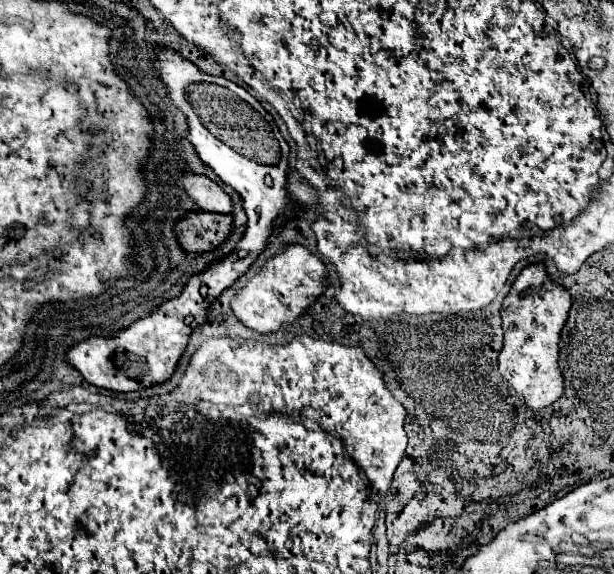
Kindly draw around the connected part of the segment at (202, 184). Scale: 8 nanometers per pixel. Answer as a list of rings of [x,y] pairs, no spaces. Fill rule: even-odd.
[[[185,175],[181,183],[183,183],[187,195],[191,195],[191,199],[203,211],[213,211],[213,213],[223,213],[223,215],[229,215],[233,211],[231,197],[209,177],[205,177],[205,175]]]

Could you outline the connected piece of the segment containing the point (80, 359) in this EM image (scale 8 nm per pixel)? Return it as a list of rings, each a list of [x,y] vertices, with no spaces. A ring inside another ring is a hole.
[[[233,253],[223,263],[211,265],[205,273],[191,277],[189,285],[177,299],[163,303],[155,313],[135,321],[129,329],[119,331],[111,339],[91,337],[89,341],[75,345],[67,355],[69,363],[83,375],[87,383],[115,393],[139,391],[135,389],[135,383],[139,383],[139,387],[151,387],[169,381],[189,343],[191,333],[205,323],[205,315],[209,313],[211,303],[215,303],[225,289],[229,289],[241,275],[245,275],[255,259],[257,253],[249,253],[247,257]],[[203,287],[207,289],[207,297],[201,295]]]

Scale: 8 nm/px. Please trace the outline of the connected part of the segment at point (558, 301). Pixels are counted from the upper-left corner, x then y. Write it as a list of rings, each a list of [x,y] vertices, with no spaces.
[[[545,263],[525,267],[513,281],[509,295],[503,301],[501,319],[505,343],[499,355],[499,371],[531,409],[543,409],[557,401],[563,393],[563,377],[557,365],[557,343],[569,307],[571,295],[565,287],[551,281]]]

